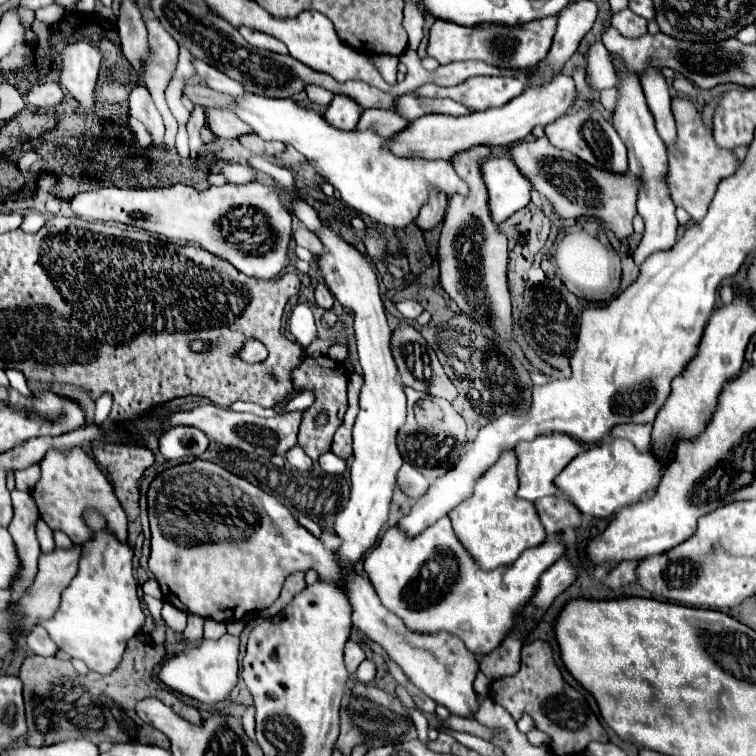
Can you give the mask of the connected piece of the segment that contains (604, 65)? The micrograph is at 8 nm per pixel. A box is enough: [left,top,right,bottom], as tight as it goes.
[588,42,618,90]

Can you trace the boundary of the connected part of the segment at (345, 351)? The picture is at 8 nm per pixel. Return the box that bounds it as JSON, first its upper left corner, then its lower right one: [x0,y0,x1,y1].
[328,344,350,362]

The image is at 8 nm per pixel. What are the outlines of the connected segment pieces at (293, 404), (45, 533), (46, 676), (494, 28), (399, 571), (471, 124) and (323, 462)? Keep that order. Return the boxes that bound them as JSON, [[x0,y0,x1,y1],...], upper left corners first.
[[284,390,314,412],[36,518,56,553],[20,638,200,748],[428,16,558,68],[364,516,566,656],[390,72,576,160],[318,452,346,474]]

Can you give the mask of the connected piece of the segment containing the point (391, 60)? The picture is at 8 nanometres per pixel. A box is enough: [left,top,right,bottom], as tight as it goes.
[370,54,398,84]

